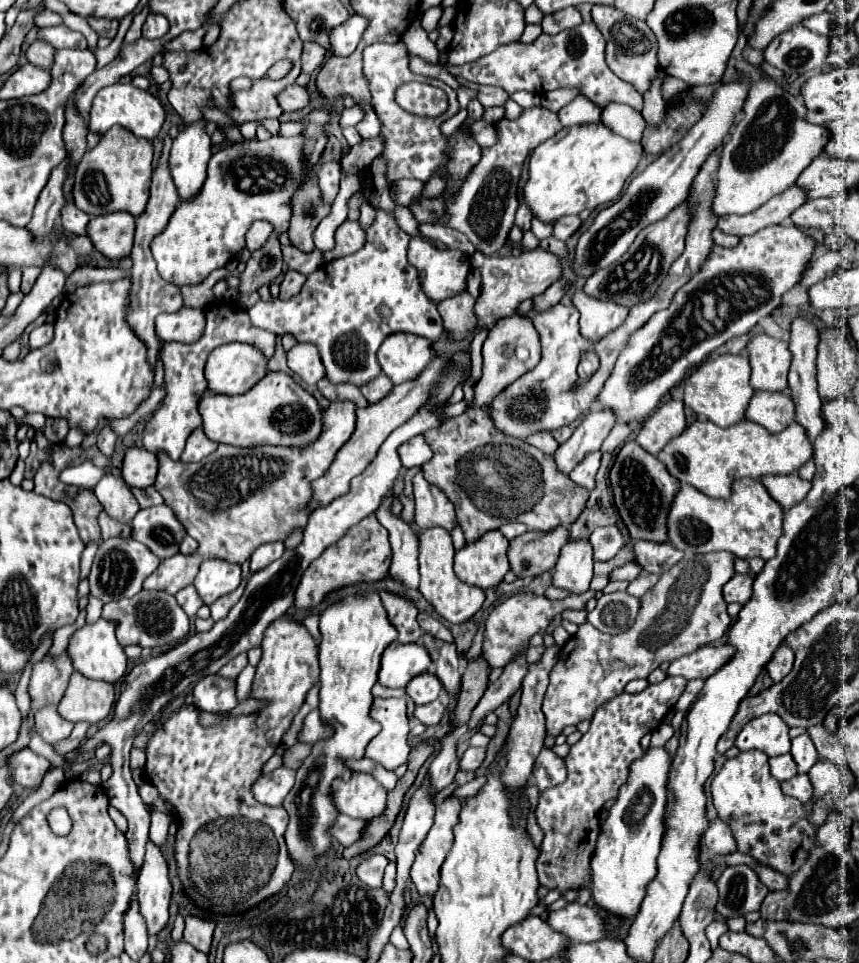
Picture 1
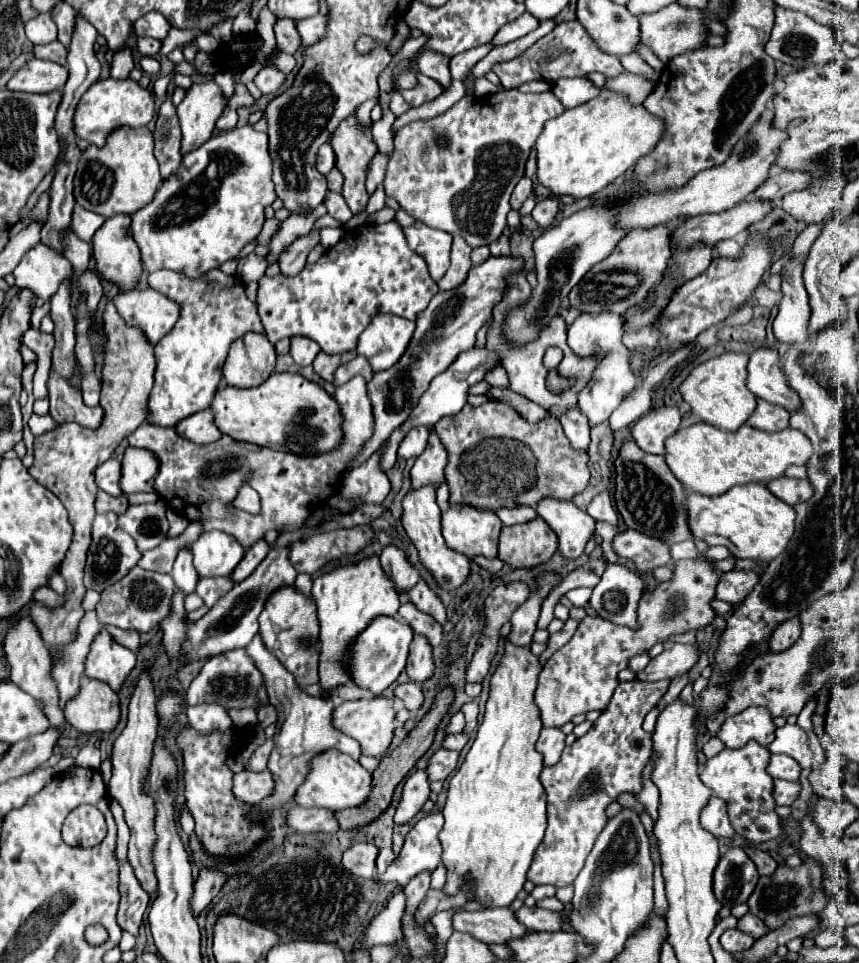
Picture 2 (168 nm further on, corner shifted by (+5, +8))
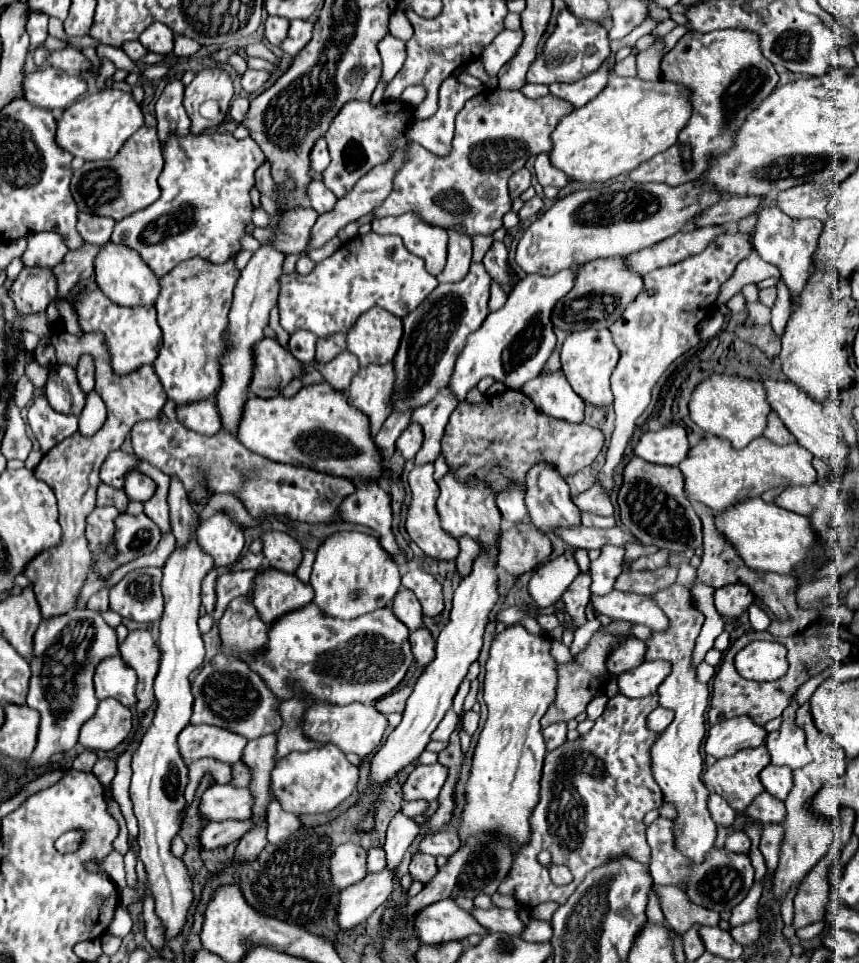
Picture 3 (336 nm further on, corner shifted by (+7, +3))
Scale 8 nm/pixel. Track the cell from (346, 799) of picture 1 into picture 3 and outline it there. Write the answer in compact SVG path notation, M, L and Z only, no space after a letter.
M335 744L309 752L291 752L271 772L271 788L283 806L293 814L321 814L335 810L347 800L359 782L359 768L353 766Z

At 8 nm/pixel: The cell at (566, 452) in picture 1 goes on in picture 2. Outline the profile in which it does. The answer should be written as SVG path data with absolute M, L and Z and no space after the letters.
M615 313L579 315L567 331L569 347L577 357L597 357L597 369L591 381L579 391L579 409L589 417L589 425L599 425L609 419L609 415L619 407L621 397L633 391L637 379L629 369L629 349L621 343L621 317Z

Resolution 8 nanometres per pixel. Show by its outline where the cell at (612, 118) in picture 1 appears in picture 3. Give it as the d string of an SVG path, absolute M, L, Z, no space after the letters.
M663 38L653 48L639 52L637 56L637 76L643 78L645 82L655 82L661 76L661 70L659 70L659 62L663 58L661 48L663 48Z

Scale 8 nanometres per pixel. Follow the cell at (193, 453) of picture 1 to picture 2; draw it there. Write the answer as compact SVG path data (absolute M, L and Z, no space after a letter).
M203 409L199 413L193 413L193 417L185 417L177 423L175 429L177 433L181 433L181 437L189 437L189 441L197 441L199 445L217 441L221 437L221 431L213 423L211 409Z

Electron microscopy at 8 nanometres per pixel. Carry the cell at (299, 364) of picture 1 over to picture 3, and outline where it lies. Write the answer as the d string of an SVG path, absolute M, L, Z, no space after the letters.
M305 330L293 332L291 334L291 340L289 340L289 352L299 362L309 364L315 358L315 342L317 342L317 336L311 334L311 332L305 332Z

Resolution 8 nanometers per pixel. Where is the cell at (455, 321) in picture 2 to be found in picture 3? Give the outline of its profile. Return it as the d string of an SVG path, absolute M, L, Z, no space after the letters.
M471 264L469 274L455 284L439 284L433 294L415 310L415 314L405 316L401 346L393 358L395 386L391 392L391 406L395 410L415 410L425 406L447 386L453 372L455 358L463 350L465 338L475 332L485 316L489 314L489 288L491 276L483 264Z

